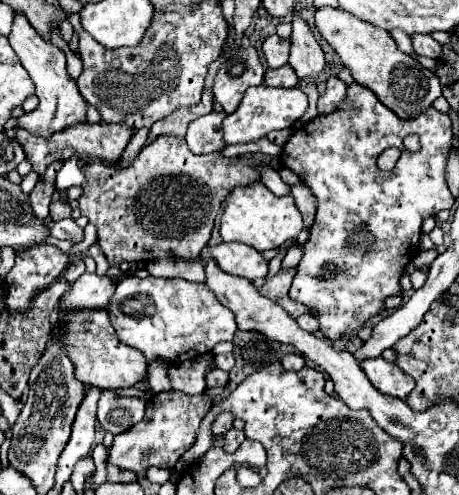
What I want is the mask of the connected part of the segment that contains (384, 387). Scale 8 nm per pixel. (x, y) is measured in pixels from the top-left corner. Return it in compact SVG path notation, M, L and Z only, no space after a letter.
M382 357L376 359L364 359L362 369L370 383L386 395L398 397L398 399L408 399L408 395L414 391L416 381L406 375L398 365L384 361Z

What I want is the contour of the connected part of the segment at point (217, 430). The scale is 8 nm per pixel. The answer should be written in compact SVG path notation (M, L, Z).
M218 415L218 419L214 421L214 425L212 425L212 433L214 438L219 436L224 436L226 434L226 431L232 427L232 423L234 421L234 416L233 415Z

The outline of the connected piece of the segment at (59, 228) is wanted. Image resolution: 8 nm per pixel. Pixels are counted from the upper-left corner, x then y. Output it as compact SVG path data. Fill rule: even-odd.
M62 219L62 221L54 222L49 227L50 234L59 240L68 240L78 243L82 241L80 237L80 227L74 223L74 219Z

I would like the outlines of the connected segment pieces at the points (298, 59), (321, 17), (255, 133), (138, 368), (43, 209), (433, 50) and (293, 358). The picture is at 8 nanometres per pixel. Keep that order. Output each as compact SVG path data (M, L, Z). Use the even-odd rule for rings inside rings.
M300 15L292 19L290 67L296 71L300 79L316 79L326 69L324 51Z
M318 7L314 13L314 23L320 35L340 55L344 67L350 69L354 81L374 91L376 97L398 117L416 117L442 95L438 77L430 69L422 67L416 59L404 55L386 29L360 21L352 13L334 7Z
M258 85L258 87L250 87L244 93L244 101L240 103L240 107L226 115L222 121L222 133L224 133L224 143L228 145L238 145L238 143L250 143L250 141L258 141L264 135L268 135L274 129L288 129L292 127L308 109L308 97L302 89L292 87L268 87L268 85Z
M108 311L68 313L68 319L70 321L64 323L66 333L60 335L60 341L68 345L68 353L72 353L72 361L76 361L76 379L80 379L84 385L94 385L100 389L134 387L146 379L148 361L144 353L124 345L118 339L108 319Z
M56 161L52 163L44 177L36 183L34 191L30 193L30 207L32 207L32 215L38 217L38 219L44 219L48 217L48 205L50 205L50 197L54 195L56 187L54 187L54 177L56 177L56 171L62 167L62 161Z
M416 35L412 37L412 45L416 49L418 55L426 55L426 57L442 57L442 45L438 41L434 41L430 35Z
M288 353L282 359L282 367L288 369L288 371L300 371L304 365L306 365L306 361L304 361L304 357L300 353Z

